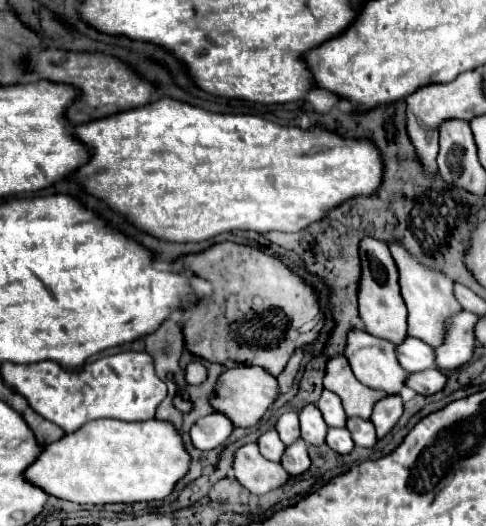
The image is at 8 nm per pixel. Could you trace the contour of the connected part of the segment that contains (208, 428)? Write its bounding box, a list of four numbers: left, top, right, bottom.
[189,413,233,451]

